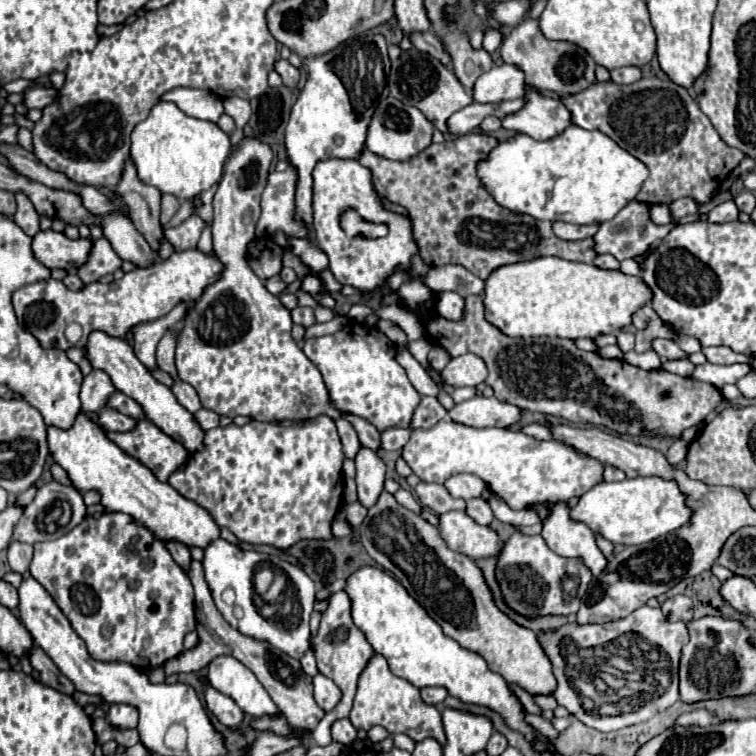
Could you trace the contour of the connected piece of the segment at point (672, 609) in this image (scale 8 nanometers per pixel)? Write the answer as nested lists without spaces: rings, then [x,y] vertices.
[[[673,596],[661,604],[661,612],[671,620],[689,622],[693,618],[693,600],[689,596]]]

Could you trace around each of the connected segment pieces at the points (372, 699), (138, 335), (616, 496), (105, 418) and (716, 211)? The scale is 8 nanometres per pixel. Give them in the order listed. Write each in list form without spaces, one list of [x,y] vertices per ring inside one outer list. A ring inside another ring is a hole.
[[[375,654],[371,658],[371,662],[367,664],[367,668],[363,670],[359,678],[357,696],[353,700],[349,720],[357,730],[369,730],[371,726],[383,726],[389,734],[407,734],[415,742],[421,742],[425,738],[435,738],[441,746],[447,744],[441,712],[435,706],[429,706],[421,700],[417,686],[411,686],[411,682],[391,674],[387,660],[381,654]]]
[[[179,302],[167,316],[159,318],[159,320],[153,320],[153,322],[145,322],[145,324],[139,324],[133,328],[133,338],[135,338],[135,356],[149,368],[149,370],[155,370],[157,364],[155,364],[155,348],[157,348],[157,342],[163,338],[163,334],[167,332],[169,326],[173,326],[175,322],[179,322],[183,318],[187,310],[187,304],[185,302]]]
[[[625,478],[621,482],[599,482],[593,486],[589,492],[585,492],[579,500],[577,506],[571,508],[571,518],[585,522],[593,532],[603,534],[609,542],[613,544],[643,544],[651,542],[659,536],[665,536],[669,532],[679,530],[679,526],[685,526],[691,522],[691,506],[687,506],[687,494],[681,492],[675,480],[665,480],[665,478]]]
[[[105,408],[103,412],[99,412],[99,422],[101,426],[109,432],[129,432],[137,426],[137,418],[131,418],[131,416],[125,416],[121,412],[115,412],[113,408]]]
[[[733,200],[721,202],[709,212],[709,222],[735,222],[737,218],[739,218],[739,210]]]

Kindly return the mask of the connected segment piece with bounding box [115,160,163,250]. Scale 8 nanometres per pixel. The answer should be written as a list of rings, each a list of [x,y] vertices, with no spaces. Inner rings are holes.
[[[127,160],[115,192],[127,204],[129,218],[133,220],[135,228],[147,238],[151,248],[157,250],[159,238],[163,236],[161,226],[159,226],[161,192],[155,186],[147,186],[137,178],[137,172],[131,160]]]

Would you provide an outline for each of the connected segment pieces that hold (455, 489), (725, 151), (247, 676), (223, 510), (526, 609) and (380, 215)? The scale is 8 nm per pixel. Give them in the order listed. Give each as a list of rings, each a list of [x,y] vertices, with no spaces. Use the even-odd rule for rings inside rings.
[[[457,474],[451,476],[445,482],[445,488],[455,496],[455,498],[463,498],[463,500],[471,500],[471,498],[479,498],[483,492],[491,492],[491,488],[487,486],[487,482],[483,482],[479,476],[475,474]]]
[[[653,76],[641,78],[631,86],[595,82],[595,86],[579,94],[561,96],[561,102],[569,108],[573,124],[607,134],[649,168],[649,178],[637,194],[637,200],[645,204],[671,204],[685,196],[705,204],[729,172],[745,158],[741,150],[727,146],[719,138],[691,94],[671,80]]]
[[[219,656],[207,666],[209,684],[221,694],[233,698],[237,706],[253,716],[279,716],[279,706],[275,706],[273,698],[267,694],[263,684],[255,678],[255,674],[243,666],[233,656]]]
[[[325,414],[305,424],[293,426],[275,426],[269,422],[245,426],[229,424],[207,430],[205,450],[191,454],[185,468],[171,474],[169,484],[187,500],[203,506],[219,526],[229,528],[241,542],[289,548],[299,540],[331,538],[331,522],[341,506],[343,496],[343,458],[345,454],[341,450],[335,422]]]
[[[515,532],[499,554],[497,564],[497,580],[505,594],[507,604],[525,616],[537,614],[575,614],[585,594],[593,574],[579,562],[579,558],[563,558],[555,554],[541,536],[527,536],[523,532]]]
[[[323,160],[315,166],[313,180],[313,228],[317,244],[329,258],[329,270],[339,284],[357,288],[361,298],[369,300],[377,290],[387,288],[389,276],[397,270],[407,270],[411,258],[419,252],[411,220],[409,216],[383,208],[383,198],[375,192],[371,170],[357,160]],[[343,210],[355,210],[361,218],[367,218],[367,222],[383,222],[389,234],[383,238],[347,238],[345,230],[339,226]]]

